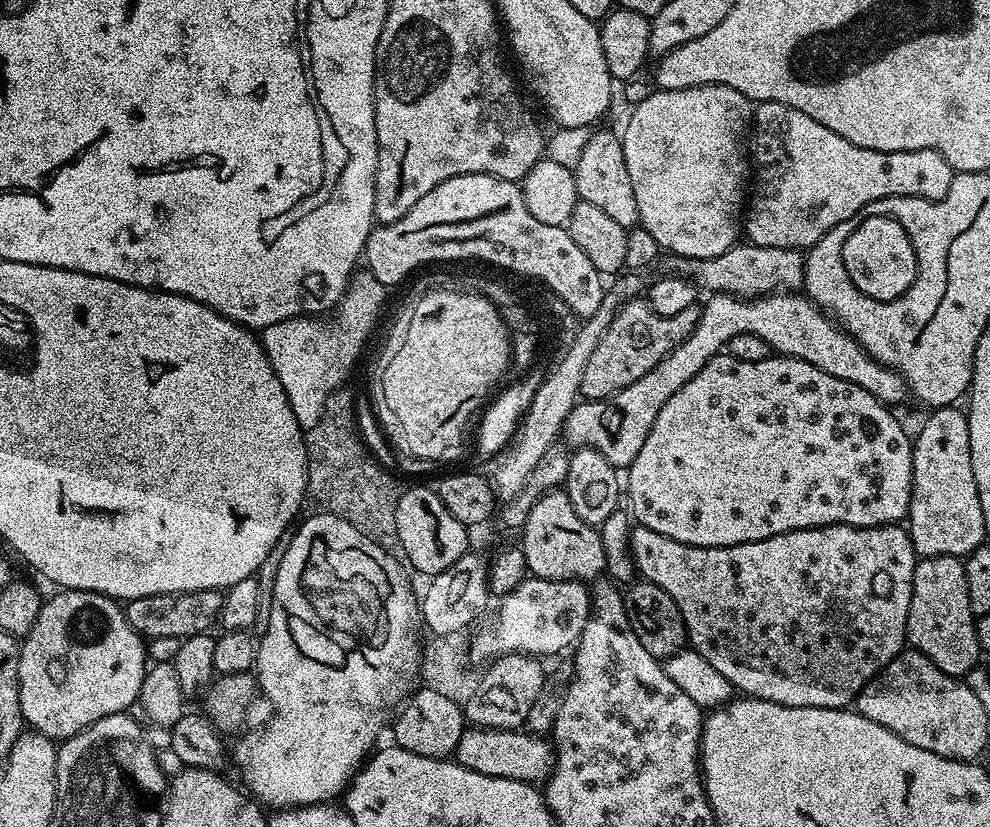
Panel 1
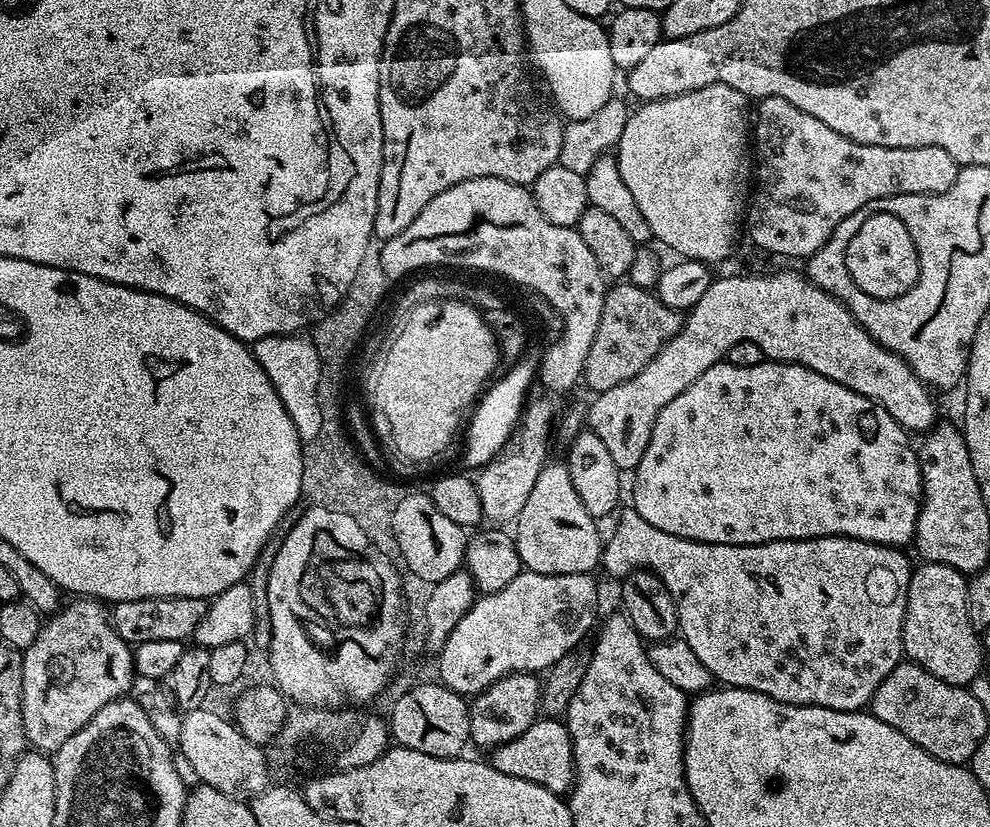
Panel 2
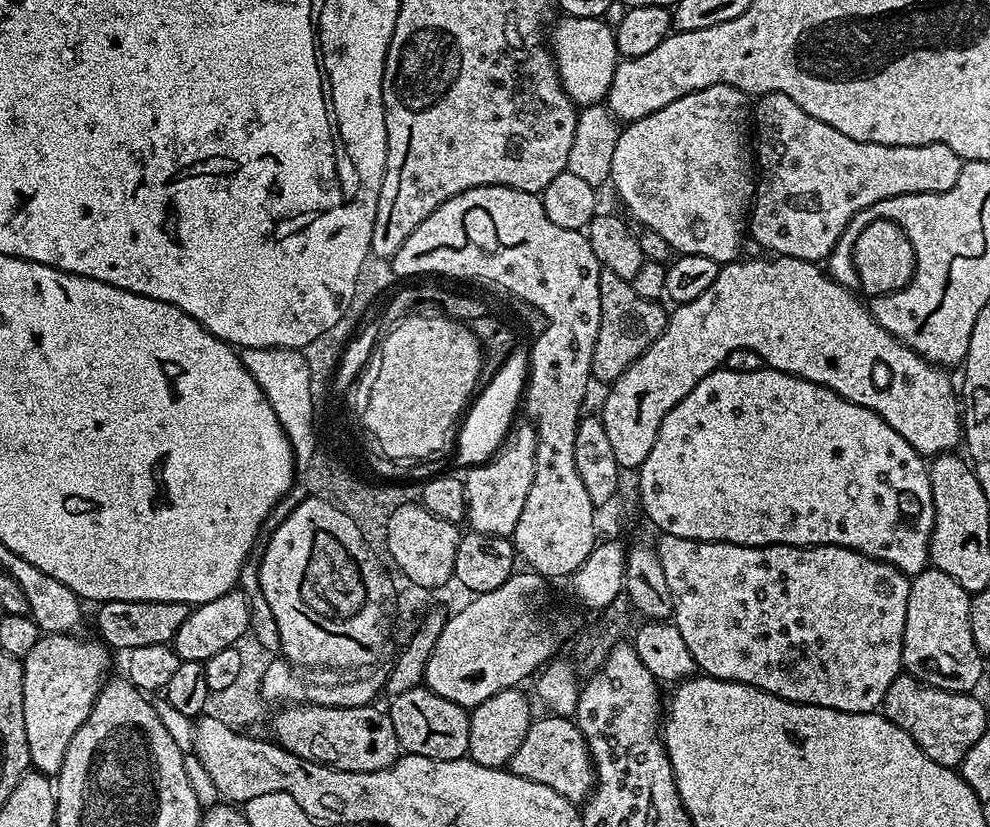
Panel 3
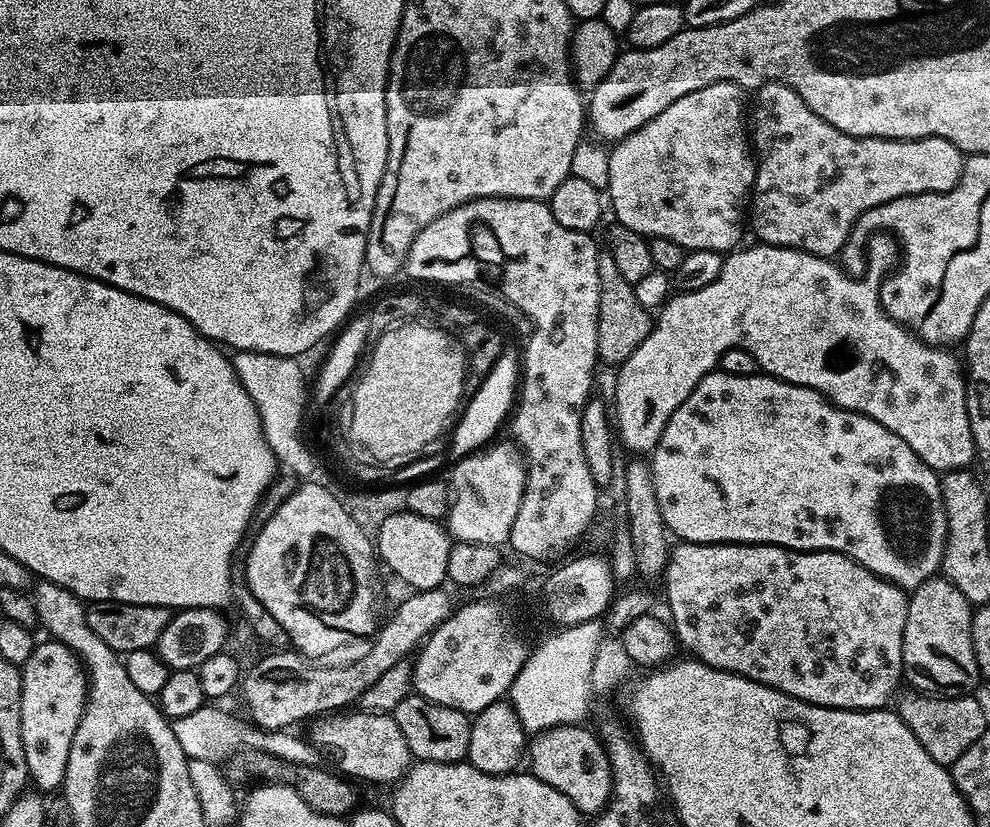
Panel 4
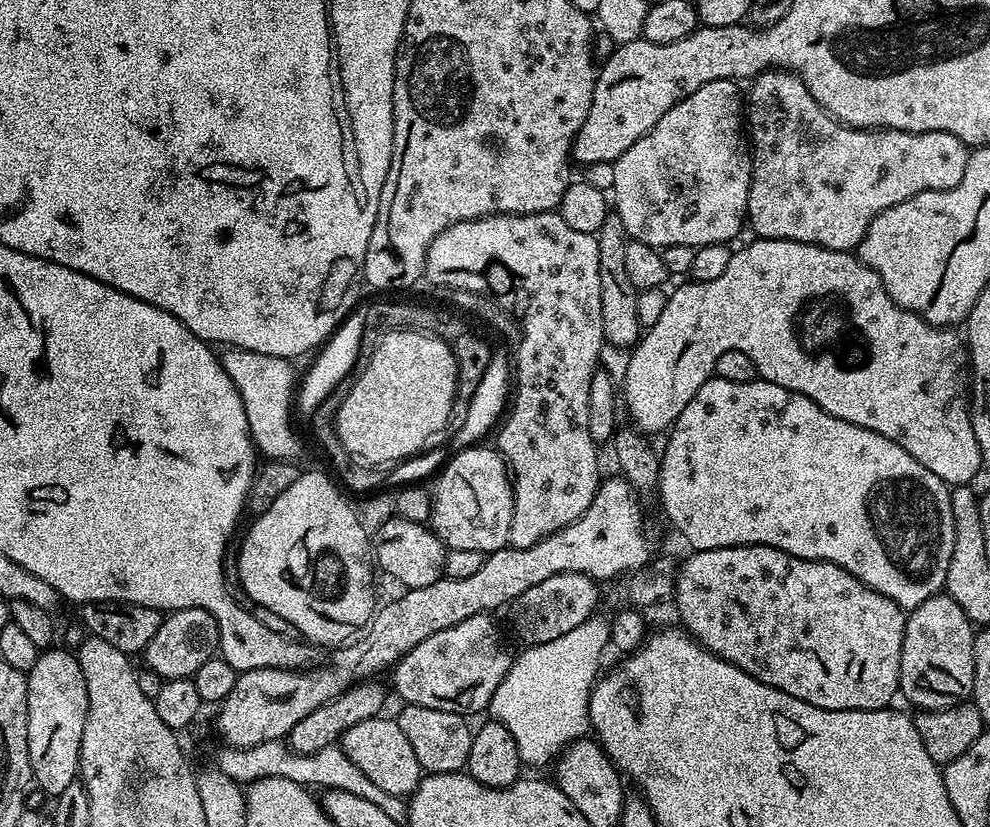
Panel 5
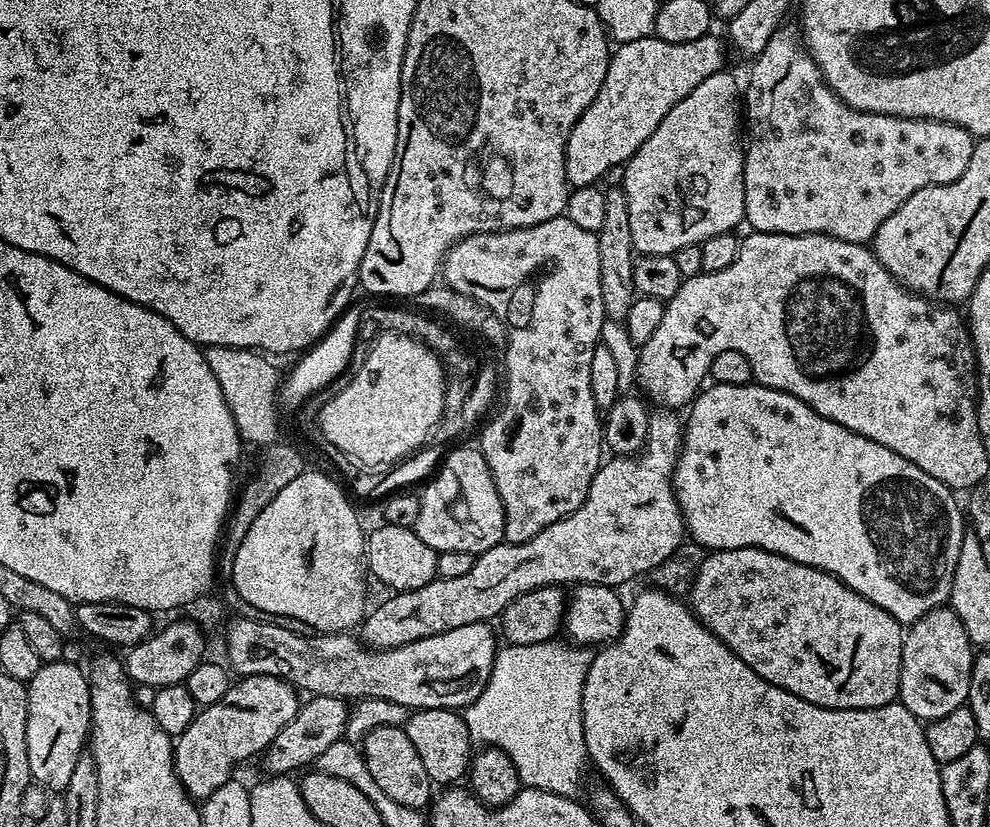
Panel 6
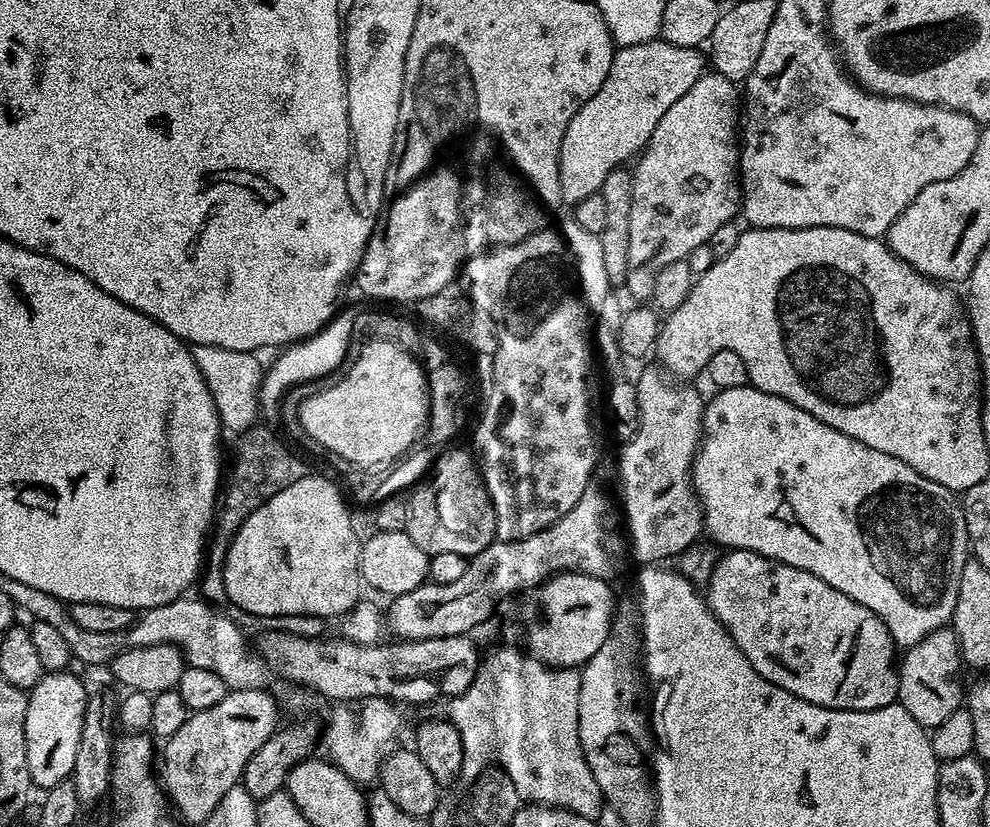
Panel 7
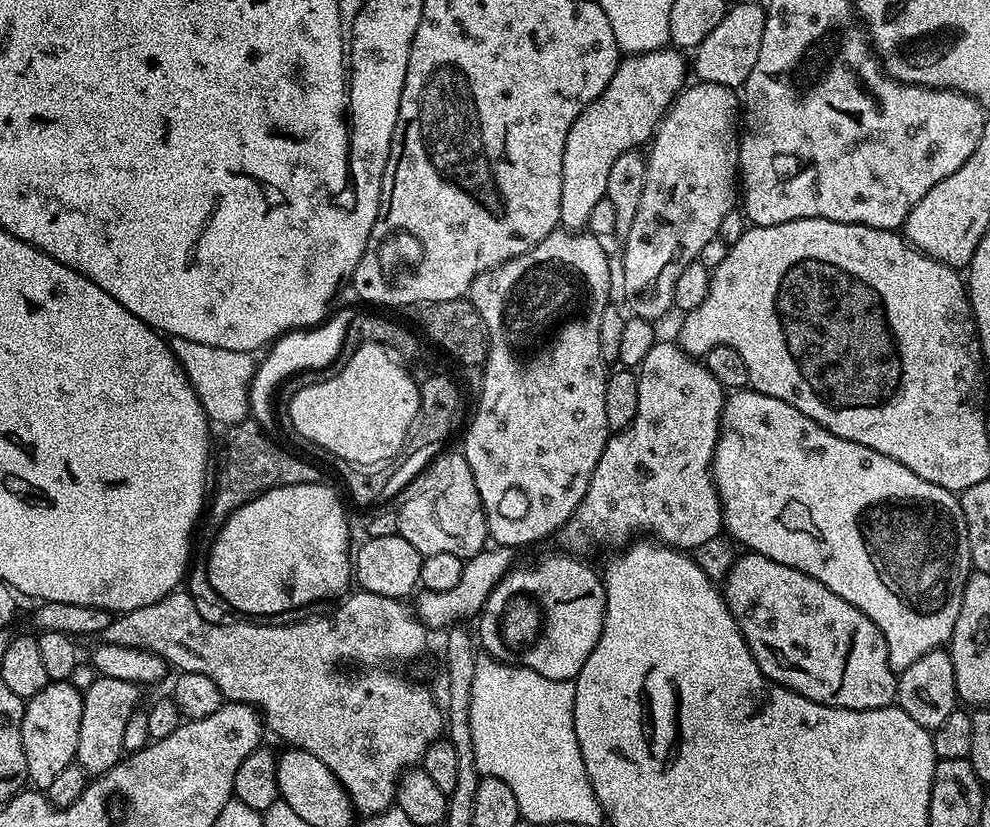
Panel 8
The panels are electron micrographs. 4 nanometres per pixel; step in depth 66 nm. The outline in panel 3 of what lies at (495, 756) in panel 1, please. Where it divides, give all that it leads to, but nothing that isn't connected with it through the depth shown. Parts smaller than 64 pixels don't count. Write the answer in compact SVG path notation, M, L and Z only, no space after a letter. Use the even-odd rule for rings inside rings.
M546 714L544 718L537 717L531 724L526 738L522 738L522 746L507 762L507 771L518 774L518 778L530 778L531 781L544 784L558 792L560 796L575 804L583 803L591 795L595 787L595 768L592 756L588 752L588 744L584 735L578 730L571 717Z

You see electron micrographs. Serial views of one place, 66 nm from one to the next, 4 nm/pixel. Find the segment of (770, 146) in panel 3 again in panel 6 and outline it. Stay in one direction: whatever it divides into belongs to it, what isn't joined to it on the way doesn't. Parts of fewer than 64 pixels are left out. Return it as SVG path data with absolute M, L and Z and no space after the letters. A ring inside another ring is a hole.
M781 30L772 35L766 50L751 61L752 73L748 76L748 88L743 89L742 104L746 109L746 147L744 148L744 220L749 229L757 232L773 232L774 234L790 234L801 236L802 234L826 234L834 238L842 238L842 242L854 242L867 245L876 237L878 226L902 202L910 198L918 190L926 186L938 186L949 184L958 178L970 166L972 157L972 145L974 137L962 126L954 126L950 122L941 120L915 120L914 118L902 118L901 116L887 116L886 114L874 114L873 112L859 112L857 108L851 108L846 102L842 102L833 94L824 76L818 70L818 66L809 56L807 48L801 46L802 40L795 31Z

